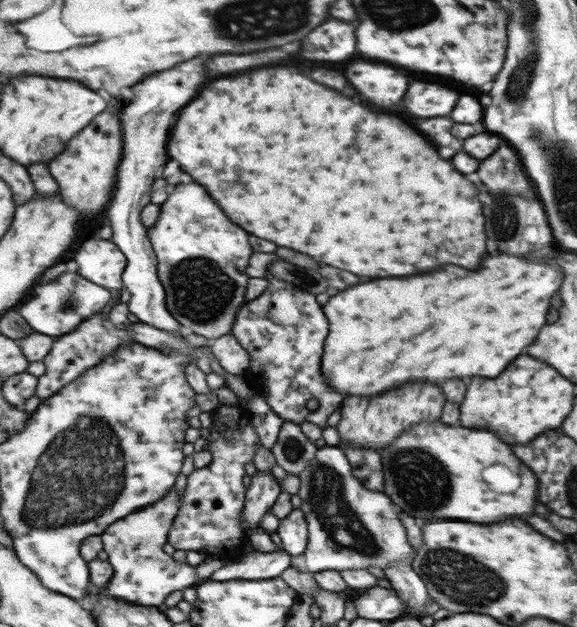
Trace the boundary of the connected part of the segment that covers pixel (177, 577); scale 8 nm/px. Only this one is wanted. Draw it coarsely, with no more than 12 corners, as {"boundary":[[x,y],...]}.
{"boundary":[[181,492],[102,535],[115,576],[101,594],[161,606],[198,586],[163,548]]}

